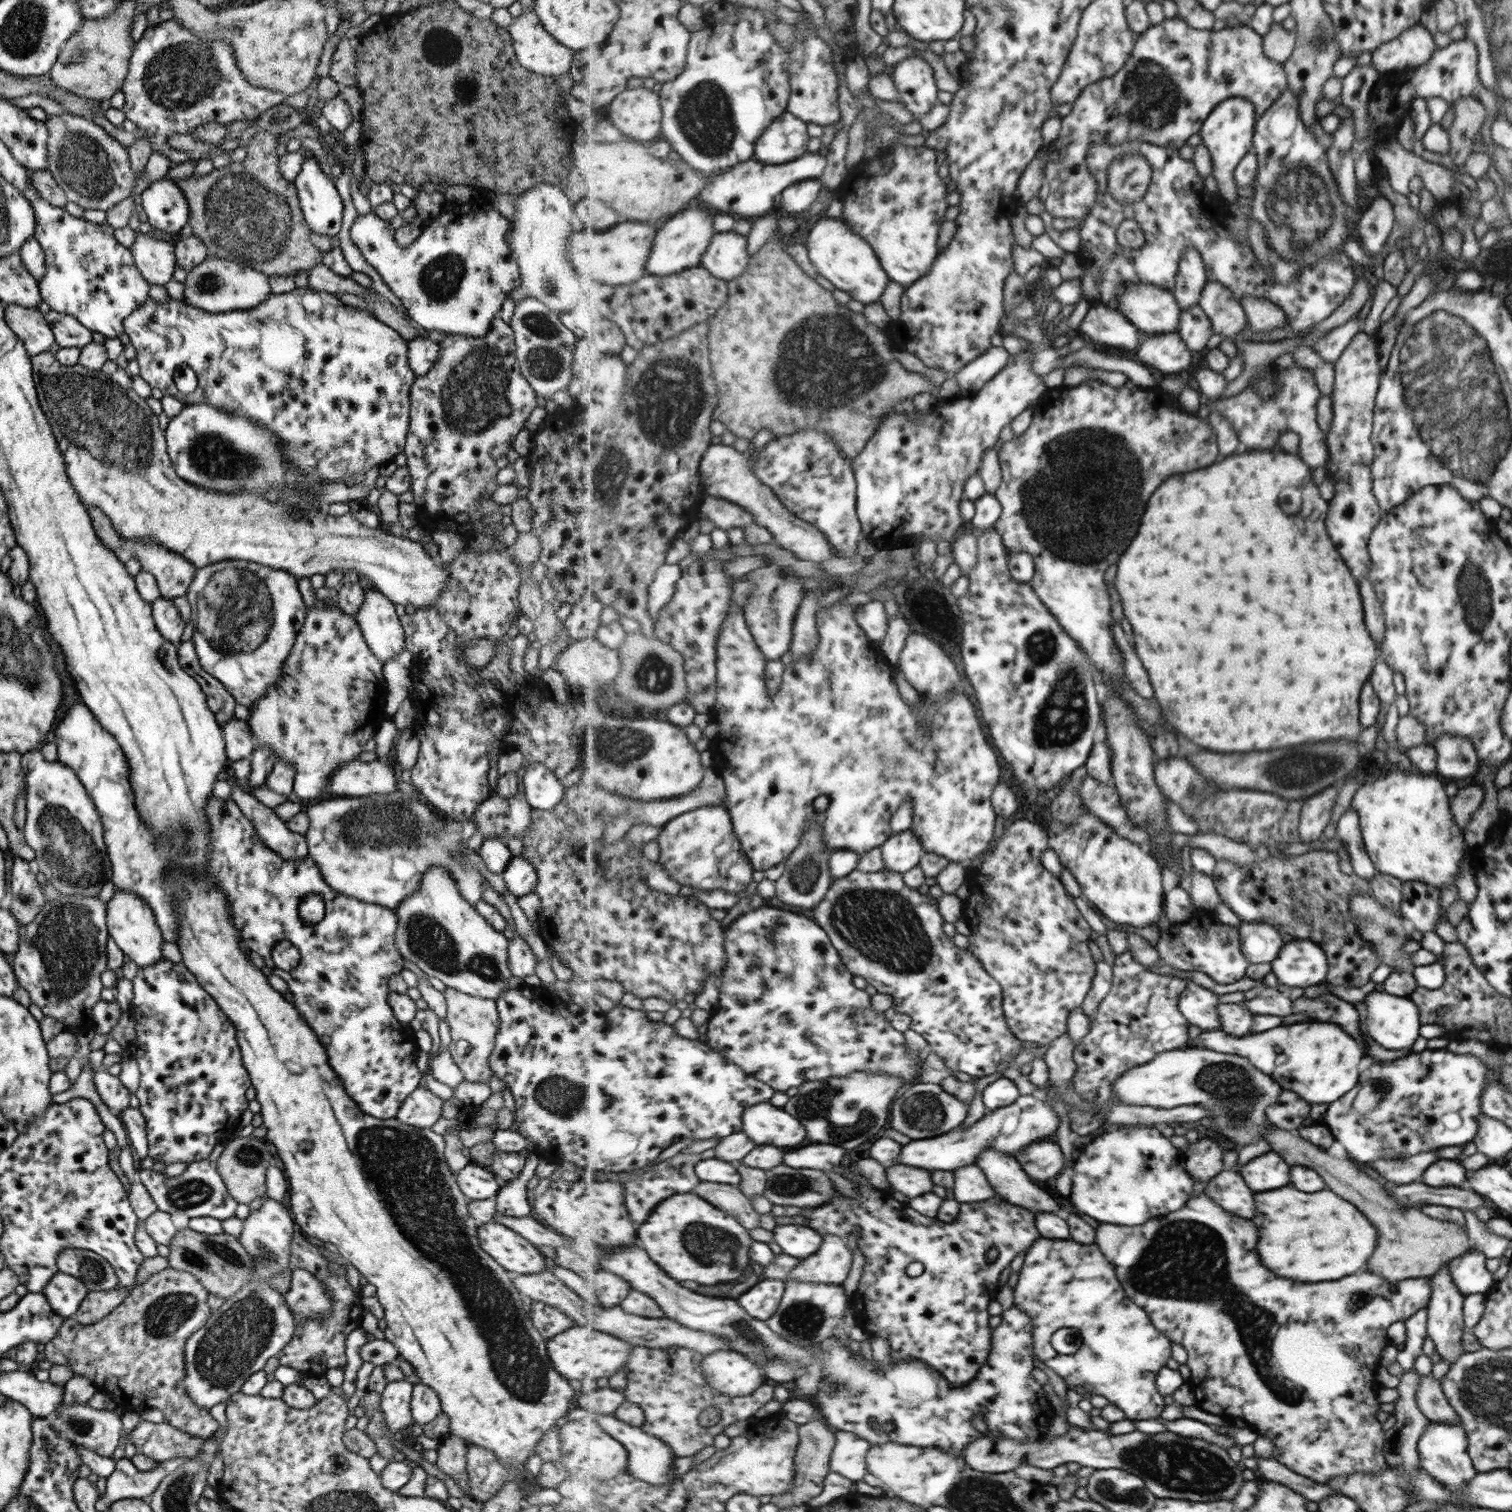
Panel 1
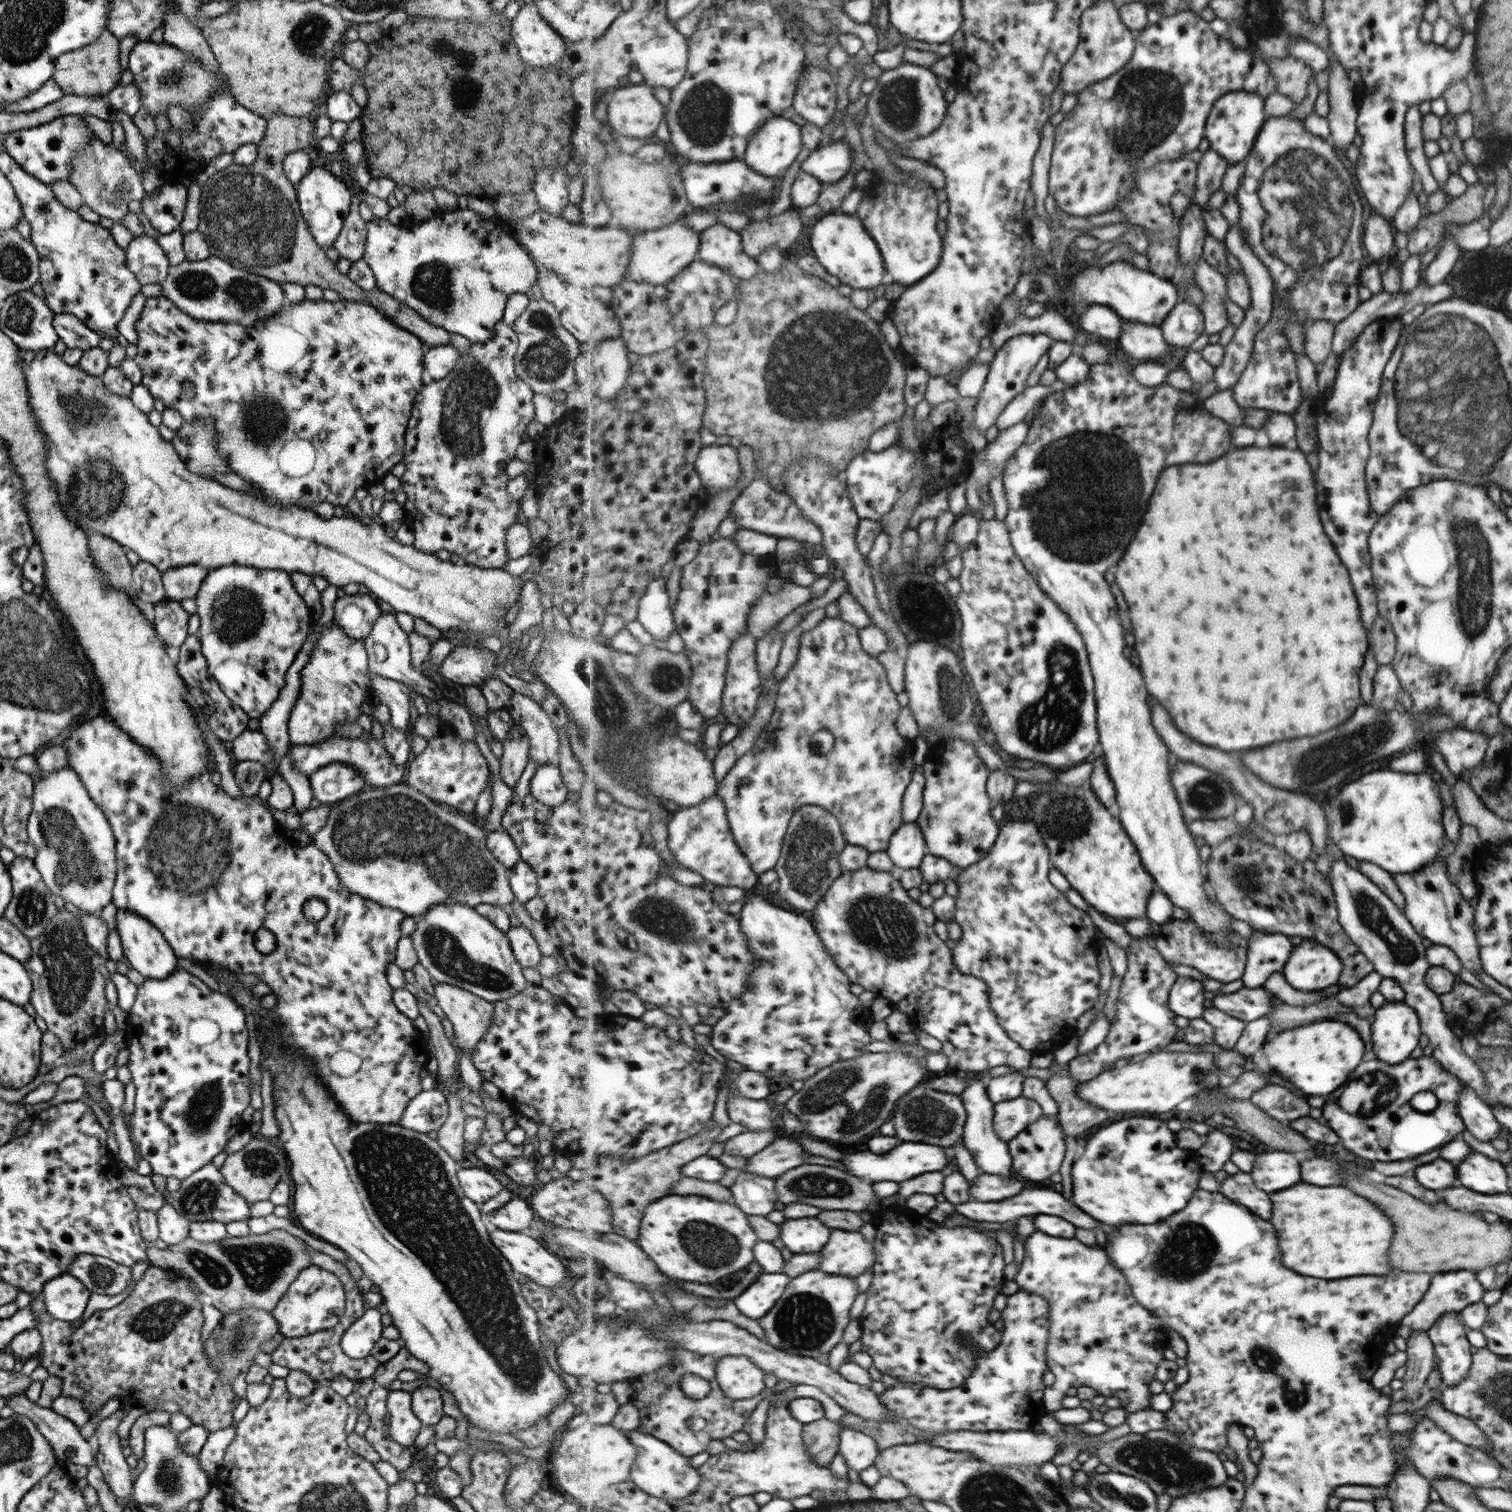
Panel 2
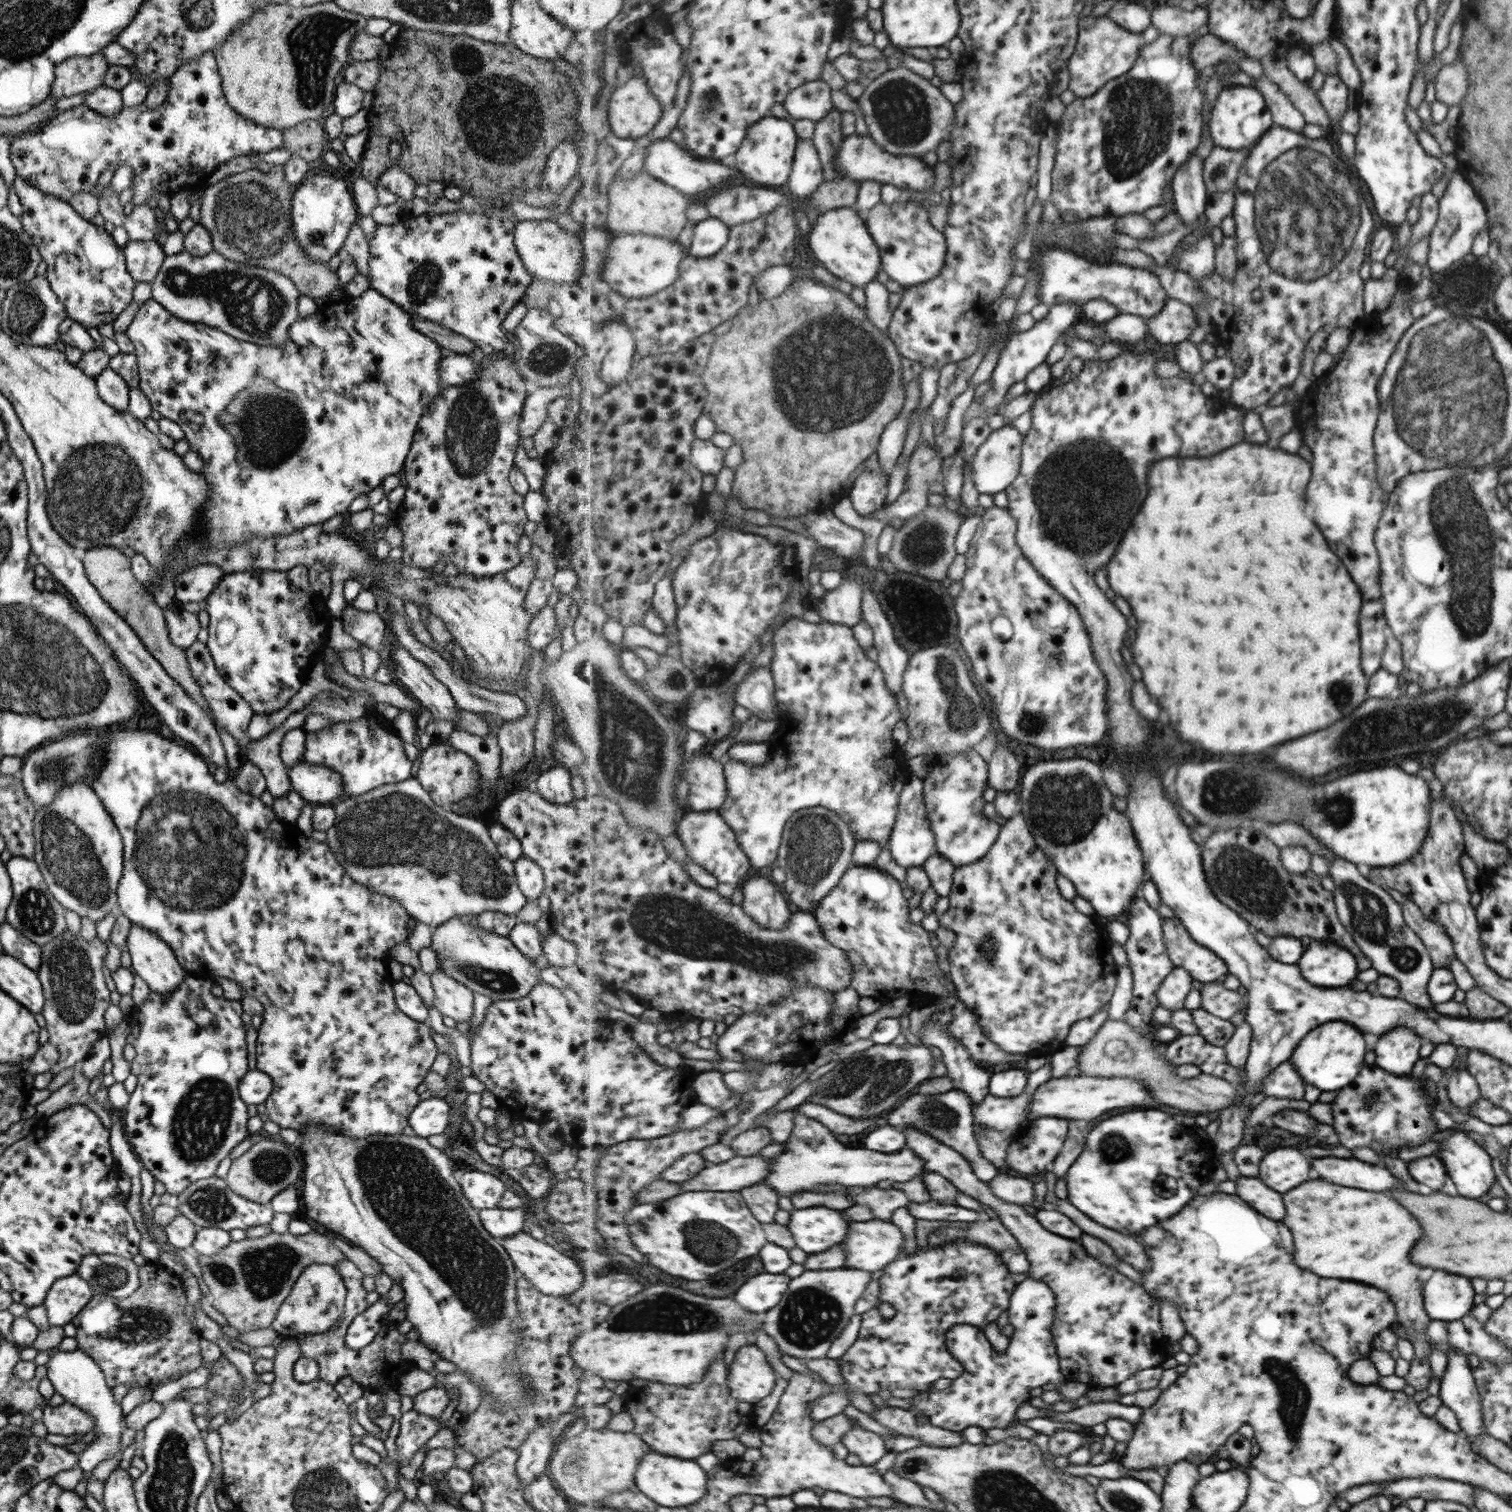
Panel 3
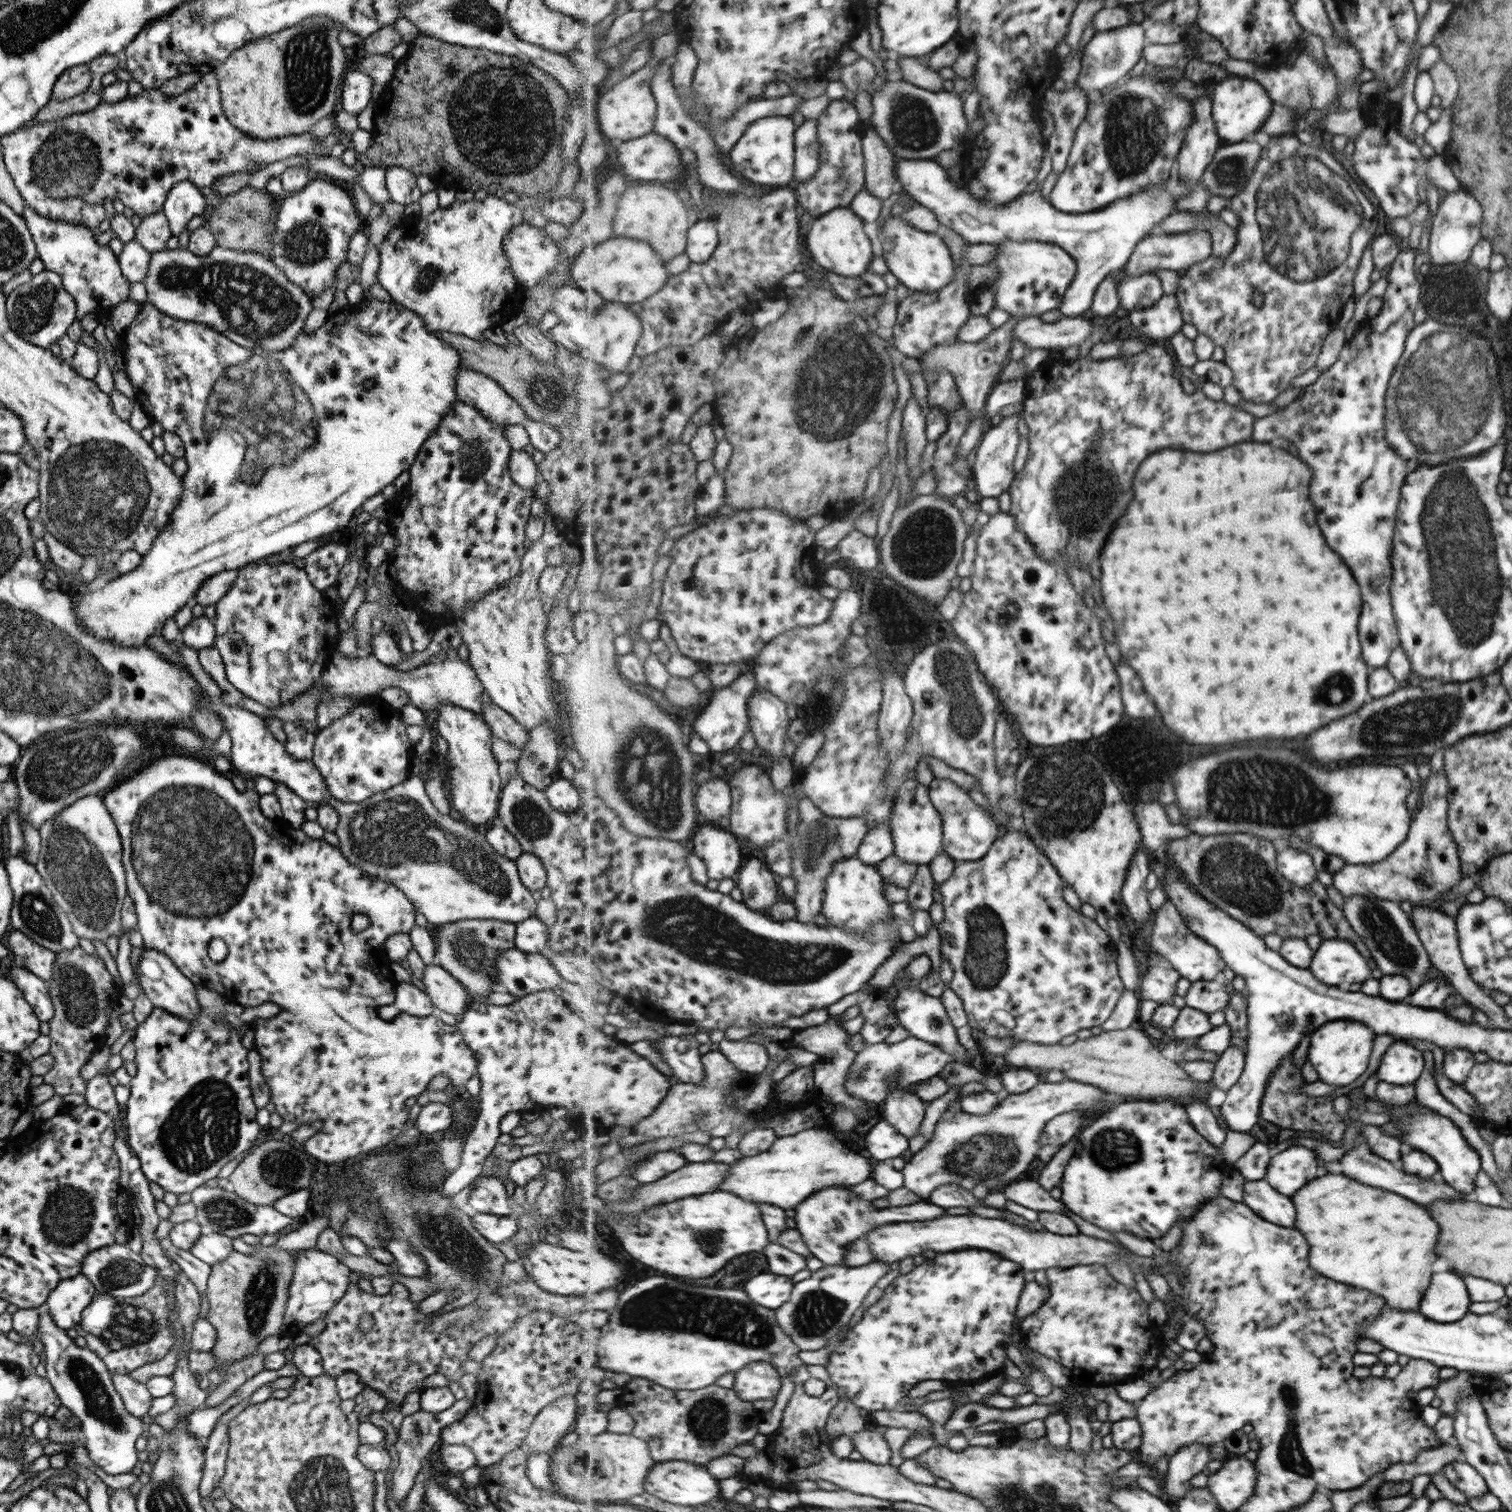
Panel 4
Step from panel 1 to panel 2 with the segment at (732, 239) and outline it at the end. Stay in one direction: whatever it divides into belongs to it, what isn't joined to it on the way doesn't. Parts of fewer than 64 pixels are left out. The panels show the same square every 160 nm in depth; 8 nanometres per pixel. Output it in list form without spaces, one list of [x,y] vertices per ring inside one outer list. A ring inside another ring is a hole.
[[[717,222],[701,232],[700,236],[699,260],[729,269],[731,275],[741,280],[751,280],[757,276],[760,264],[746,253],[739,232]]]

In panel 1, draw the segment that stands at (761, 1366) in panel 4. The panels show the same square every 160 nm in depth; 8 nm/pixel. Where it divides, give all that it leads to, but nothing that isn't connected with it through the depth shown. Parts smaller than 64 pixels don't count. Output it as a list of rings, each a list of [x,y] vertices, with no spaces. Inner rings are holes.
[[[718,1350],[705,1355],[703,1369],[708,1383],[727,1399],[749,1396],[767,1379],[762,1367],[747,1355],[733,1350]]]

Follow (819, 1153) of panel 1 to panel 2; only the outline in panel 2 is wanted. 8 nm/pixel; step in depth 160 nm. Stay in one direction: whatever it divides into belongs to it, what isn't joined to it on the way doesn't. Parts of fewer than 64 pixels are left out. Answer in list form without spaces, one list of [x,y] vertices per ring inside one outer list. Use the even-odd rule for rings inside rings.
[[[780,1135],[775,1142],[765,1150],[748,1159],[747,1167],[743,1169],[729,1169],[725,1173],[725,1179],[719,1181],[721,1186],[731,1188],[741,1174],[759,1174],[765,1178],[777,1179],[779,1176],[798,1168],[805,1162],[808,1152],[799,1142],[791,1142],[787,1135]]]

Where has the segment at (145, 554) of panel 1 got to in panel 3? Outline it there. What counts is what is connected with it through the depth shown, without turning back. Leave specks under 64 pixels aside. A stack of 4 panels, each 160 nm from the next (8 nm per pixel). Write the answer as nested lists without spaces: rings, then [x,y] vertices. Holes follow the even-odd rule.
[[[197,564],[180,572],[172,582],[175,600],[178,605],[186,602],[203,604],[204,598],[212,592],[224,574],[220,567],[205,564]]]

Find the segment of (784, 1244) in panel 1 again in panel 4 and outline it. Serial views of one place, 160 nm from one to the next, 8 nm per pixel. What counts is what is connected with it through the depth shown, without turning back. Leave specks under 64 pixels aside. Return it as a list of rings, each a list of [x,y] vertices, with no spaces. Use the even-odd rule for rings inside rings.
[[[829,1187],[829,1189],[811,1195],[795,1210],[793,1218],[796,1221],[796,1230],[801,1232],[803,1241],[805,1241],[809,1250],[824,1265],[843,1265],[848,1248],[853,1246],[853,1242],[866,1237],[871,1230],[877,1230],[877,1226],[897,1222],[935,1220],[935,1218],[947,1214],[945,1208],[935,1206],[929,1200],[909,1206],[903,1205],[877,1210],[873,1207],[873,1202],[857,1197],[851,1190],[853,1190],[853,1187]]]

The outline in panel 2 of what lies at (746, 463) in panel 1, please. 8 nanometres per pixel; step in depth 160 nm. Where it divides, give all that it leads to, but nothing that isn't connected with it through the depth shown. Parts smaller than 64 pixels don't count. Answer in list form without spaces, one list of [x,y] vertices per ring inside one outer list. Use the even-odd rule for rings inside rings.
[[[709,445],[701,449],[696,469],[710,495],[729,491],[741,480],[739,454],[730,445]]]

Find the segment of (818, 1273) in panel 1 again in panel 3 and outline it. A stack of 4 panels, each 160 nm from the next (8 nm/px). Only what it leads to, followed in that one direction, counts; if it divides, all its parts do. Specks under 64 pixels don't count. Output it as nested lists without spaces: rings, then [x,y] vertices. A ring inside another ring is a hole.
[[[890,1220],[853,1221],[851,1234],[841,1246],[846,1250],[844,1268],[877,1272],[877,1270],[884,1270],[888,1264],[891,1264],[903,1252],[905,1236]]]

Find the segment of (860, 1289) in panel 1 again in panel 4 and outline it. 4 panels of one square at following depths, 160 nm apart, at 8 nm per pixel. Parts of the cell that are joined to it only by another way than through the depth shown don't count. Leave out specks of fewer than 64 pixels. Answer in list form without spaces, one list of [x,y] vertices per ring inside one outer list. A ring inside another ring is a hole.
[[[965,1249],[959,1252],[946,1252],[937,1254],[935,1258],[925,1260],[920,1265],[914,1267],[906,1275],[896,1277],[883,1292],[874,1305],[870,1306],[866,1311],[863,1319],[856,1324],[847,1333],[847,1337],[836,1345],[829,1357],[827,1369],[833,1382],[838,1385],[839,1396],[841,1400],[848,1400],[856,1404],[859,1408],[866,1411],[876,1410],[896,1410],[903,1402],[903,1398],[907,1397],[907,1392],[917,1386],[923,1380],[943,1380],[950,1382],[951,1385],[961,1384],[961,1382],[975,1382],[981,1379],[988,1379],[989,1376],[995,1375],[996,1371],[1004,1373],[1005,1358],[1007,1358],[1007,1348],[1011,1346],[1011,1332],[1013,1332],[1013,1322],[1017,1316],[1018,1306],[1021,1302],[1021,1294],[1024,1293],[1025,1271],[1027,1271],[1018,1262],[1005,1258],[1004,1255],[993,1252],[991,1250],[981,1249]]]

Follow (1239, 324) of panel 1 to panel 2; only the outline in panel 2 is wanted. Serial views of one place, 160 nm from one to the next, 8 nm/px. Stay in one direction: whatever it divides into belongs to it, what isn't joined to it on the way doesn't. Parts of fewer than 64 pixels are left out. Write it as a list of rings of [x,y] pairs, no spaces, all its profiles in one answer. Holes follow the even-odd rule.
[[[1204,258],[1195,267],[1196,284],[1203,291],[1202,313],[1206,320],[1205,334],[1223,332],[1230,323],[1230,312],[1224,298],[1228,297],[1228,280]]]

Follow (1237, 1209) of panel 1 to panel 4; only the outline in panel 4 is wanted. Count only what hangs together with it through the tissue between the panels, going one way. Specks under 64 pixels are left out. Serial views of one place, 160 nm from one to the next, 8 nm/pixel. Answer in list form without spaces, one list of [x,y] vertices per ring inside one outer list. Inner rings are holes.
[[[1265,1180],[1247,1181],[1244,1188],[1244,1203],[1267,1222],[1277,1222],[1277,1226],[1293,1226],[1295,1210],[1287,1195],[1281,1196]]]

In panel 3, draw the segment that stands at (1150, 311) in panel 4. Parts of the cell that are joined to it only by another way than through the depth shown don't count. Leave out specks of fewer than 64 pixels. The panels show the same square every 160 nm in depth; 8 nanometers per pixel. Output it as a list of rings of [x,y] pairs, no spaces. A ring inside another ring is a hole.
[[[1170,298],[1155,318],[1148,319],[1150,334],[1163,345],[1177,346],[1189,340],[1199,324],[1197,313],[1190,304]]]

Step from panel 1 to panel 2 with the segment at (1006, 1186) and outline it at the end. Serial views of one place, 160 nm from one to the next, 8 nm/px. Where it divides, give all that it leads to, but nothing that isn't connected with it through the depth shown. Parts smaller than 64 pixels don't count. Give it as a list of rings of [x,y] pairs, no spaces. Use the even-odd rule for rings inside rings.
[[[977,1074],[963,1075],[966,1078],[966,1089],[960,1096],[968,1110],[968,1121],[963,1136],[965,1147],[974,1158],[979,1172],[1013,1179],[1013,1155],[1008,1142],[1005,1142],[994,1129],[996,1104],[989,1098],[988,1086],[981,1082]]]

